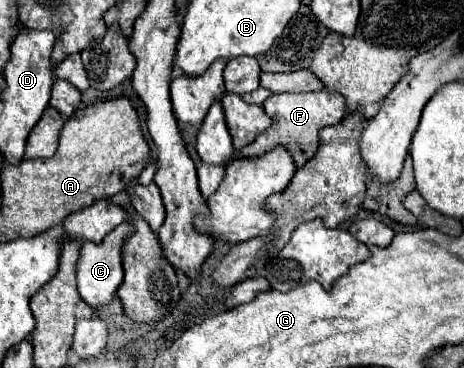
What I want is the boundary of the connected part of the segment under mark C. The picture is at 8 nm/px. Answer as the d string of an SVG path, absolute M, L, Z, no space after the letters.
M125 220L123 224L119 224L119 228L115 228L113 232L107 234L107 238L103 240L103 244L91 244L91 240L83 242L81 248L81 258L77 262L77 286L79 286L79 294L81 298L93 306L99 308L107 302L111 302L115 290L119 288L121 280L123 280L123 266L121 266L121 250L123 250L123 242L133 234L133 222Z

